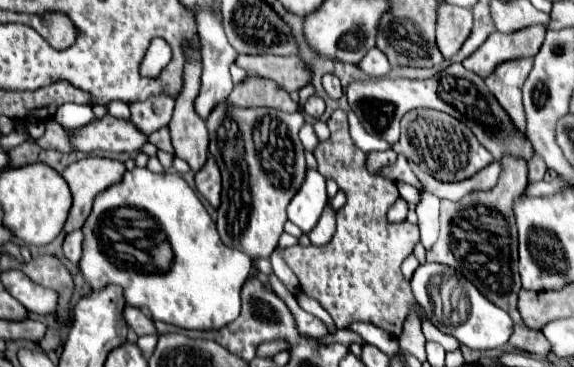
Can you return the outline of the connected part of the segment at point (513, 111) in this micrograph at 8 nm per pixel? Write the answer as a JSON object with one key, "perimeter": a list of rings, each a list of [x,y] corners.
{"perimeter":[[[533,57],[529,59],[515,59],[501,63],[491,77],[485,79],[485,85],[489,91],[497,97],[501,107],[505,107],[505,113],[517,127],[521,127],[521,133],[525,135],[525,111],[521,103],[521,87],[533,67]]]}

